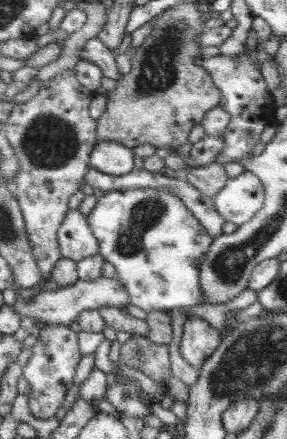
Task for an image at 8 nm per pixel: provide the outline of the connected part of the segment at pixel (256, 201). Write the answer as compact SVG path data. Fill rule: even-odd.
M250 171L242 172L233 178L227 178L225 185L211 198L213 209L228 223L229 228L241 226L253 218L257 211L260 211L264 196L263 188L261 182Z

